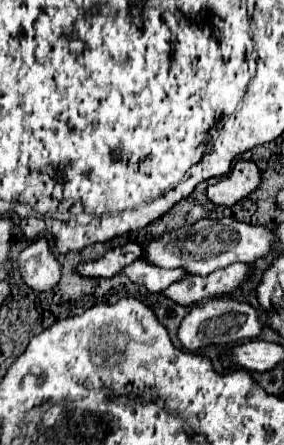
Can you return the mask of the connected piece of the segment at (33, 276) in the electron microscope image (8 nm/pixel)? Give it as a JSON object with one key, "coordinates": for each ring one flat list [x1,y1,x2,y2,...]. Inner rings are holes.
{"coordinates":[[46,238,32,240,32,244,20,252,16,266,24,282,34,290,50,290,62,278,62,266]]}

